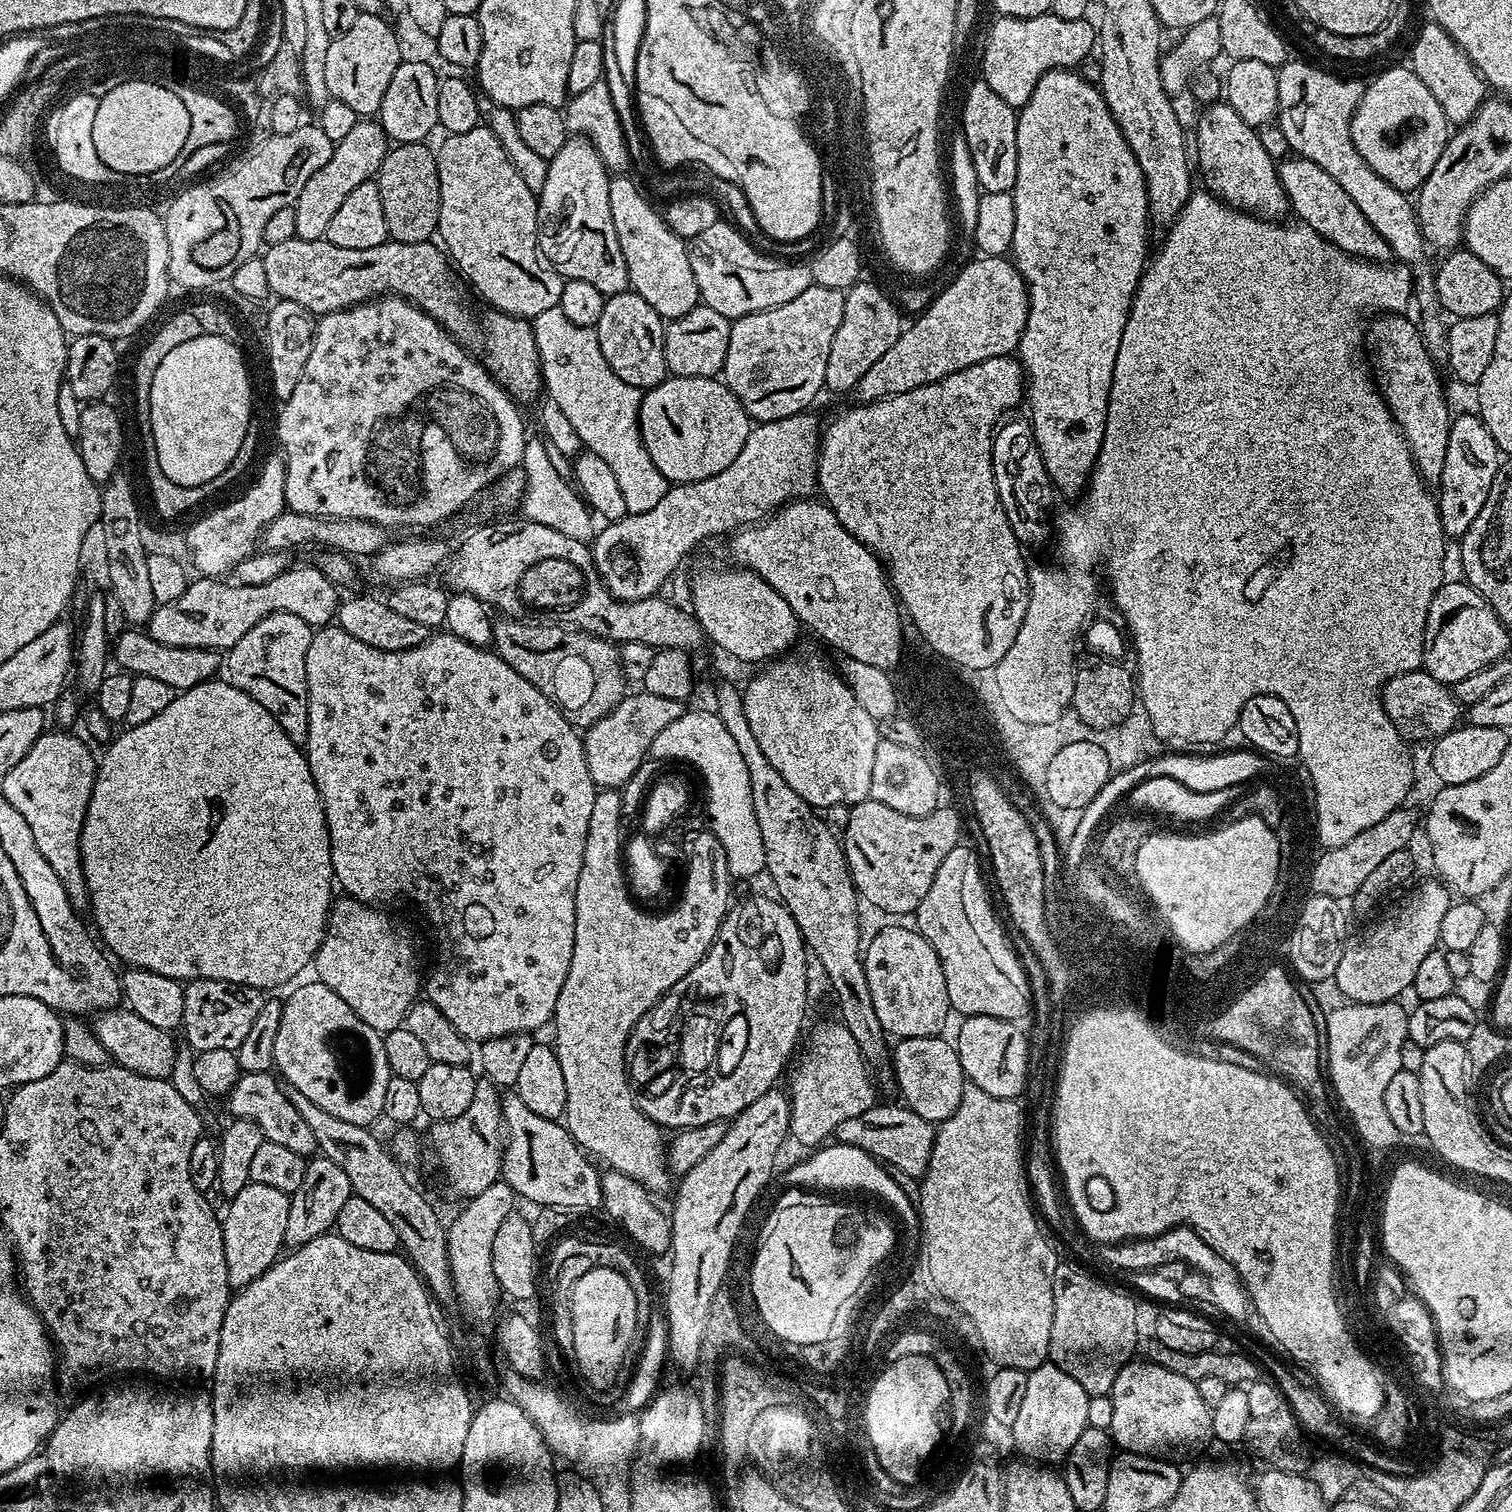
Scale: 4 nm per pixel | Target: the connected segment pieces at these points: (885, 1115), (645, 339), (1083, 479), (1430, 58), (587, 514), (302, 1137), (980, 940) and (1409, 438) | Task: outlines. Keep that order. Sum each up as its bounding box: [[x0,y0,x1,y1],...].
[[834,1102,936,1178],[594,290,669,390],[1010,70,1150,497],[1410,22,1486,125],[522,439,594,541],[226,1071,317,1158],[914,846,1033,1022],[1366,314,1448,485]]

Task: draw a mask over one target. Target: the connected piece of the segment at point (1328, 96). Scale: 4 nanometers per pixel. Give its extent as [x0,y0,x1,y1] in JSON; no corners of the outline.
[1276,60,1426,265]

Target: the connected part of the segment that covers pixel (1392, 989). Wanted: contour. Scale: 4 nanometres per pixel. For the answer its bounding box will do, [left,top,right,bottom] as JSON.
[1334,878,1450,1004]

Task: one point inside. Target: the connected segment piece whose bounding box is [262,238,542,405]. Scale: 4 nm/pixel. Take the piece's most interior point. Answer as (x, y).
(315, 274)

